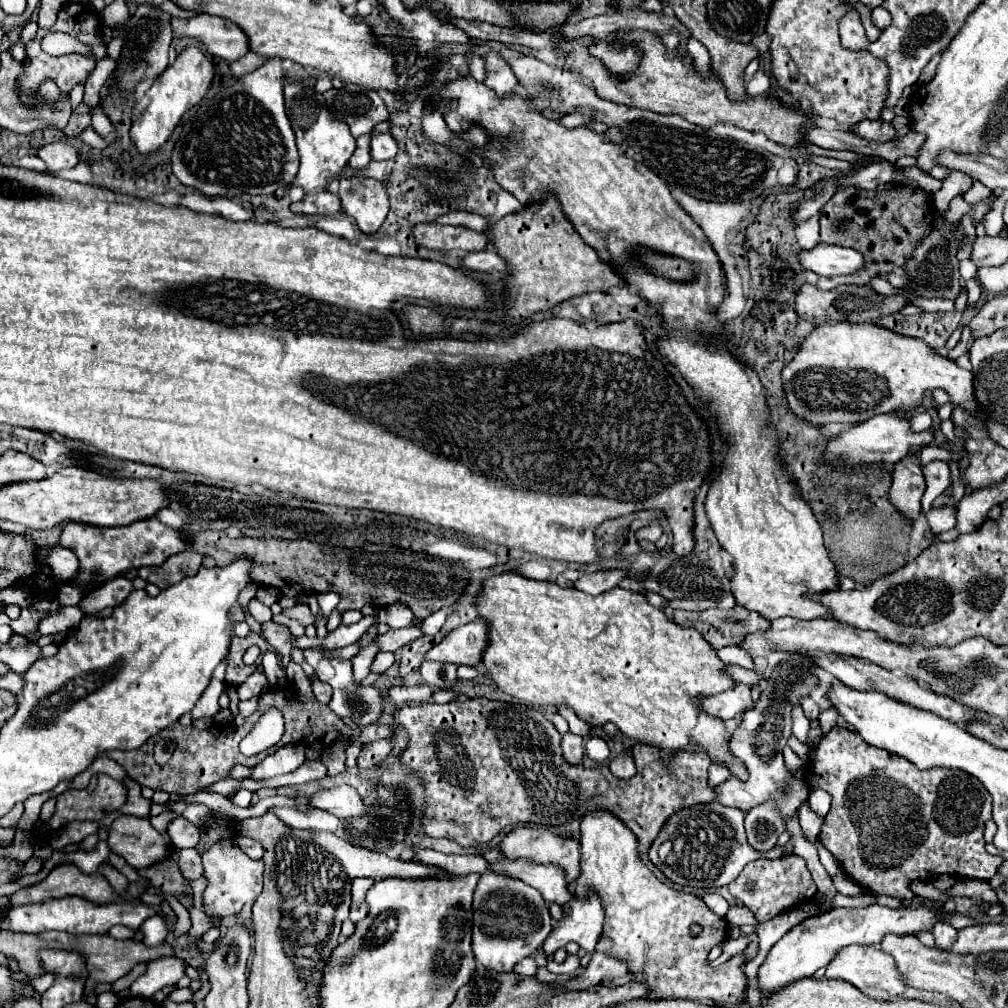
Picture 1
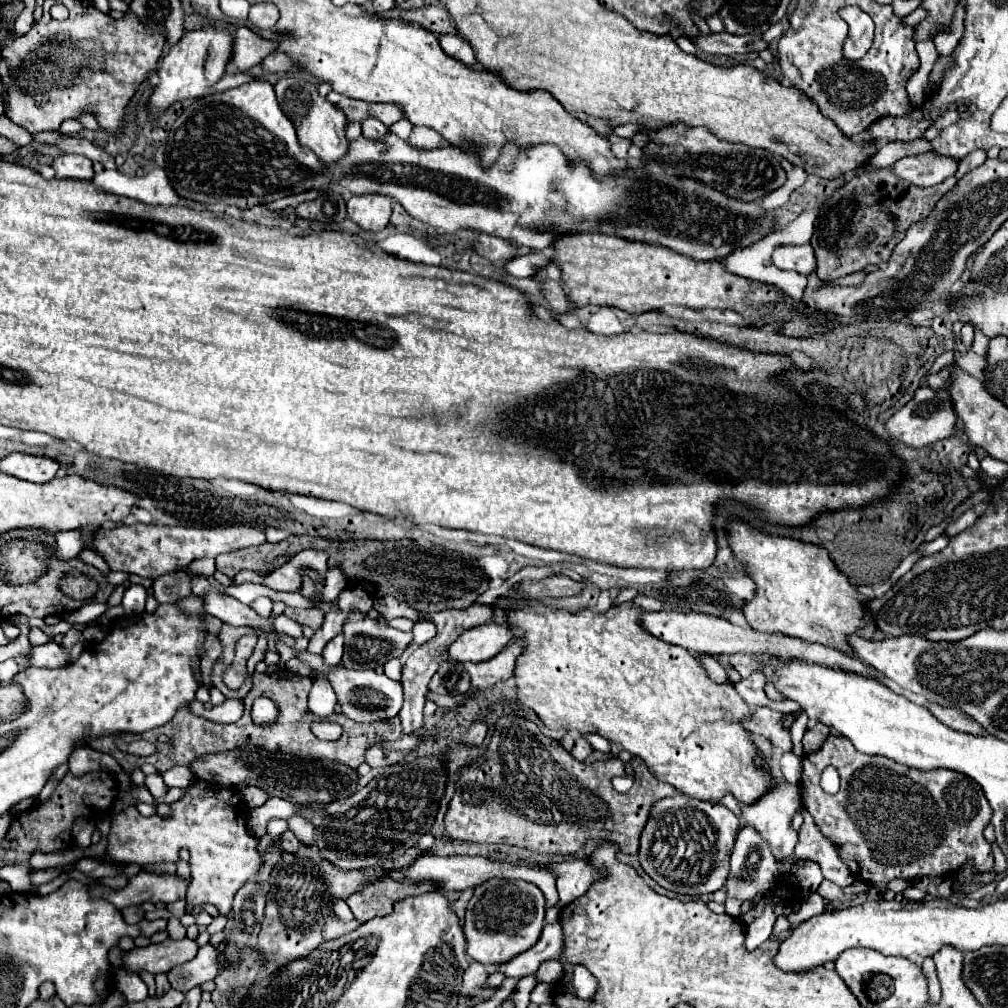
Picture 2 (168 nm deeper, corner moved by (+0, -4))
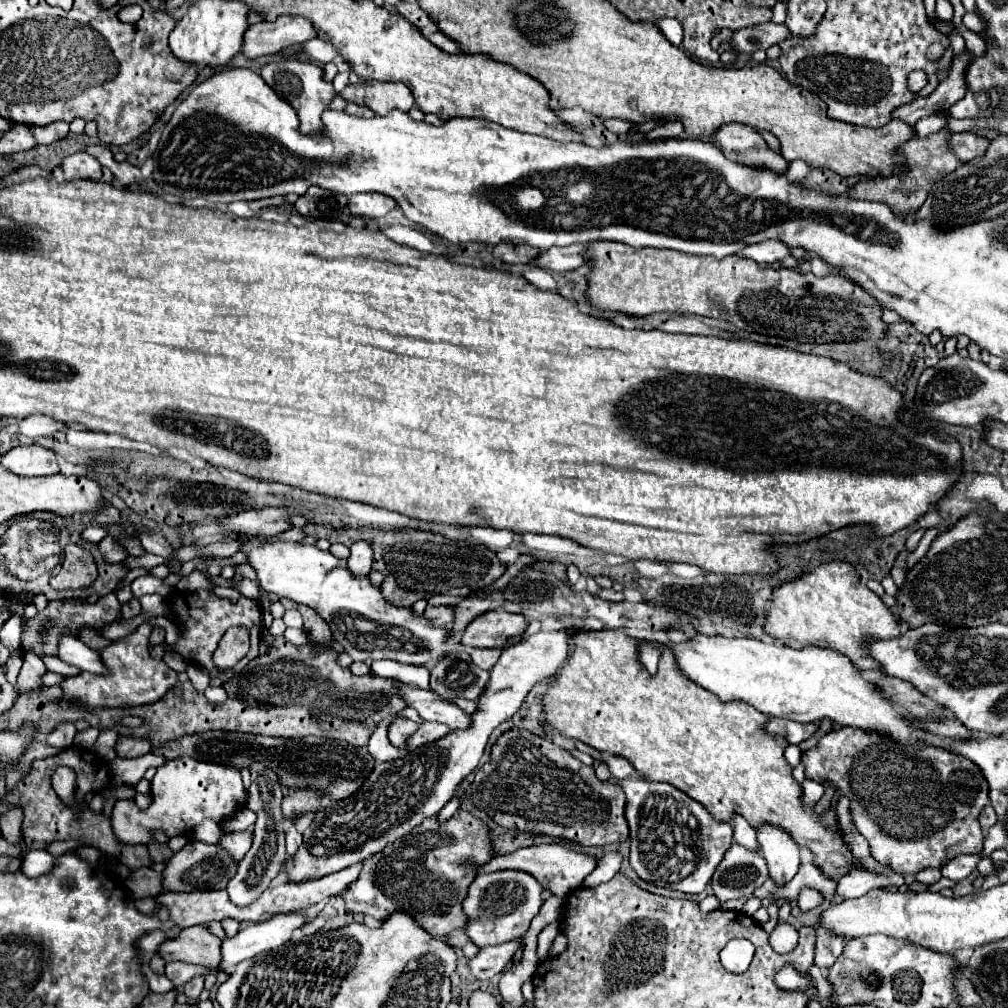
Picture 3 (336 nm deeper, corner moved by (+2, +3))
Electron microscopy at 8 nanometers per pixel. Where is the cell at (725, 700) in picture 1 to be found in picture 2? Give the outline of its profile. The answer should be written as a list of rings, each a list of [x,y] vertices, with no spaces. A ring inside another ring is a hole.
[[[757,708],[757,712],[753,714],[751,720],[743,720],[745,728],[755,734],[755,736],[763,736],[767,738],[773,746],[781,748],[783,752],[791,752],[793,742],[791,742],[791,734],[789,728],[783,726],[783,714],[771,710],[771,708]]]

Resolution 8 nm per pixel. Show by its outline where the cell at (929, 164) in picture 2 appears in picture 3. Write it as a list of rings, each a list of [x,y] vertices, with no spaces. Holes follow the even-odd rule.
[[[949,133],[947,145],[955,157],[959,157],[963,163],[967,163],[967,161],[983,155],[989,141],[975,137],[973,133]]]

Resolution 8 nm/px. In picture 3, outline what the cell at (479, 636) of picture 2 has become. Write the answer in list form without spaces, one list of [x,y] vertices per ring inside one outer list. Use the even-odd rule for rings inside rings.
[[[503,609],[487,611],[471,625],[461,635],[461,645],[469,649],[491,649],[491,647],[503,647],[507,639],[521,635],[527,627],[527,621],[523,615],[517,613],[507,613]]]

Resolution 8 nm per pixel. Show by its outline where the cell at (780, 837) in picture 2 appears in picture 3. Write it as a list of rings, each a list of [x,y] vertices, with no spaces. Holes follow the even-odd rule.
[[[763,823],[757,827],[757,843],[767,859],[769,875],[777,885],[791,881],[799,869],[799,845],[785,829]]]

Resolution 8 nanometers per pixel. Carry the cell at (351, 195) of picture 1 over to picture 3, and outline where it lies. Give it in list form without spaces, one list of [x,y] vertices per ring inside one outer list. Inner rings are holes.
[[[357,193],[357,195],[349,197],[349,209],[353,215],[381,219],[393,207],[395,207],[395,201],[383,193]]]

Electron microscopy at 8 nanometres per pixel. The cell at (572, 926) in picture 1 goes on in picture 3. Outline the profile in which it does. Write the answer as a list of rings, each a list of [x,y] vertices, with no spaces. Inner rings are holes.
[[[509,941],[495,947],[483,947],[479,953],[469,961],[471,973],[477,979],[491,979],[501,975],[505,969],[511,967],[513,955],[523,949],[523,941]]]

